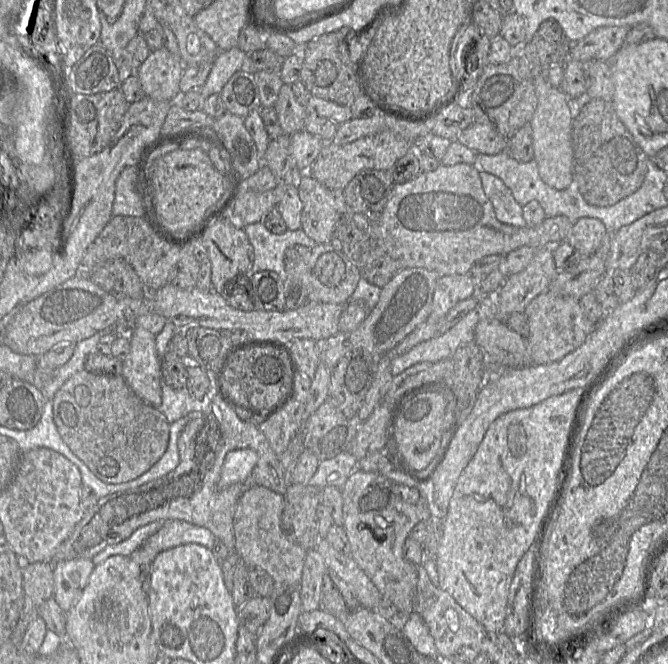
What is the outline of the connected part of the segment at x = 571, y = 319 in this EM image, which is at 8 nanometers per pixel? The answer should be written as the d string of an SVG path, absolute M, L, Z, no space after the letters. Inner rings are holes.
M548 290L535 297L525 308L524 314L529 324L526 342L531 355L531 366L549 364L562 359L581 346L597 326L597 323L586 318L579 300L555 295Z

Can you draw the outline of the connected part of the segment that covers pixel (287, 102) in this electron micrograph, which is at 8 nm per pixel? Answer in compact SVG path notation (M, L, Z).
M283 84L274 105L283 134L292 135L304 129L307 112L297 102L291 85Z

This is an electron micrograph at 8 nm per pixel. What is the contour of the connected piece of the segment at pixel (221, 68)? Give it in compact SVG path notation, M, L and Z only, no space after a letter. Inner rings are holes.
M238 46L227 51L219 51L208 78L200 89L199 110L203 111L205 100L212 94L220 94L233 74L242 69L246 55Z

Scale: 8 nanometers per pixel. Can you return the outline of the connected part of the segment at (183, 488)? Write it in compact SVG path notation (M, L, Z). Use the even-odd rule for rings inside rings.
M213 393L207 398L201 415L192 419L178 438L179 464L170 473L101 498L76 523L67 539L57 548L52 564L62 560L88 558L109 545L128 539L138 528L151 522L180 520L209 529L230 552L234 552L233 516L236 504L247 487L264 486L279 494L287 488L285 471L258 426L240 419L235 410ZM249 448L257 452L258 461L246 483L218 489L221 470L228 452Z

